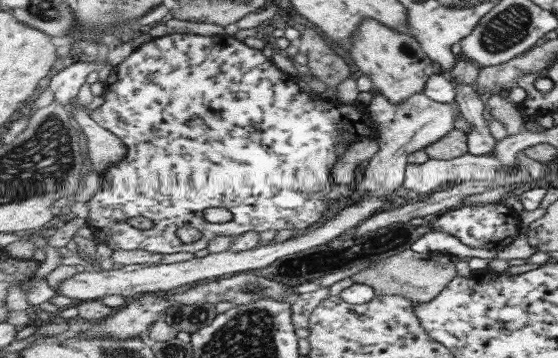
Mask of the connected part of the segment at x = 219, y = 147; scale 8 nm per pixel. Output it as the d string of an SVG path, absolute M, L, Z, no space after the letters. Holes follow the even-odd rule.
M173 33L160 36L142 44L117 66L104 82L104 103L90 112L90 115L104 129L117 135L129 147L128 155L118 165L112 165L106 173L102 173L101 188L86 203L89 208L87 226L93 231L100 242L109 246L112 250L146 250L152 253L196 253L207 249L209 241L219 236L240 236L248 232L284 231L292 230L294 236L304 233L316 223L324 220L324 213L330 209L334 201L344 200L350 197L356 189L356 185L334 185L332 169L336 167L338 159L348 151L348 147L356 141L370 138L376 139L379 135L379 125L372 119L368 106L360 102L345 104L338 97L331 101L313 96L300 89L296 77L284 73L272 59L266 57L262 50L248 47L244 40L240 41L227 34L215 34L211 36ZM210 208L226 208L233 214L233 219L227 223L210 223L204 219L204 211ZM131 217L144 217L154 223L151 229L136 229L130 225ZM182 227L194 227L202 231L203 240L196 243L183 244L178 238L178 229Z

